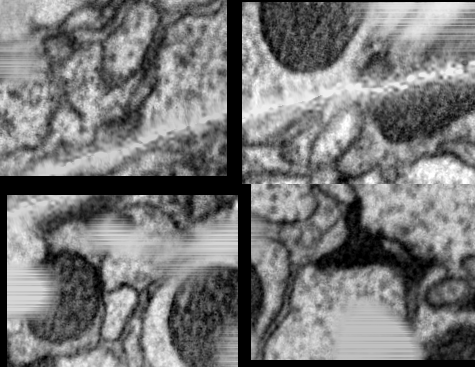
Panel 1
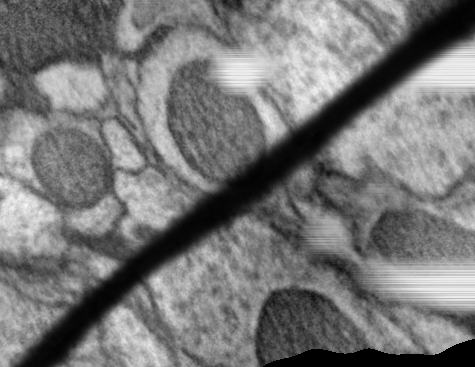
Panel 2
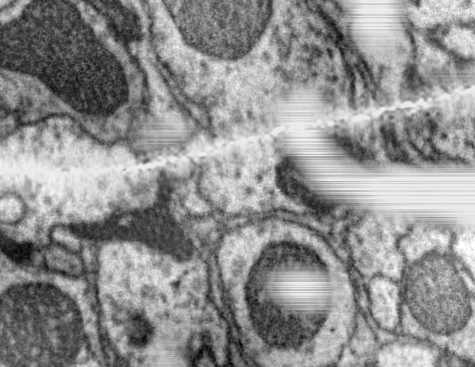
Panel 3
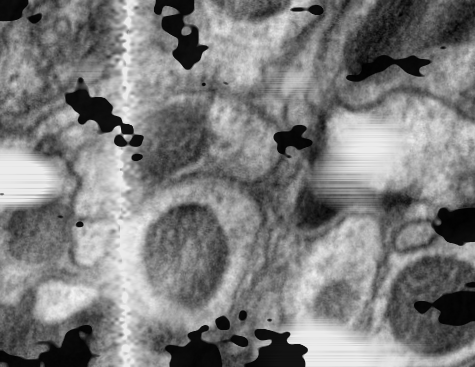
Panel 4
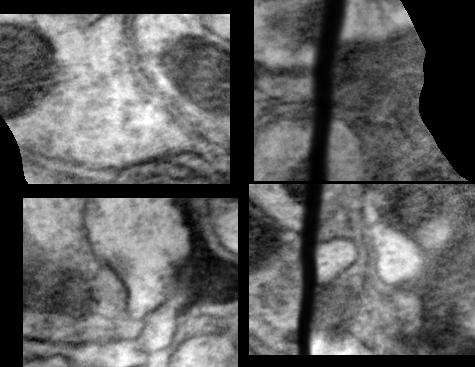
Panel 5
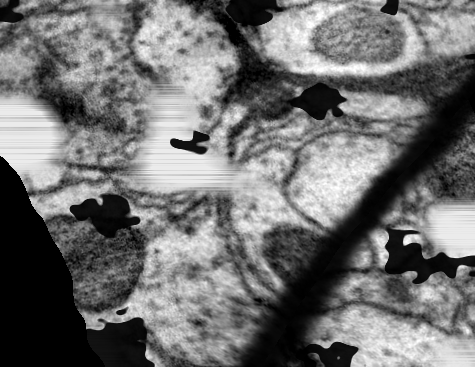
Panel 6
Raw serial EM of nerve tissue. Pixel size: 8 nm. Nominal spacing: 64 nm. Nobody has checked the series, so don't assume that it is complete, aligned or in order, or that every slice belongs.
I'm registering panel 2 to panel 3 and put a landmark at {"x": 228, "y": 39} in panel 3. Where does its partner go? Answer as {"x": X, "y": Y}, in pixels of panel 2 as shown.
{"x": 288, "y": 313}

